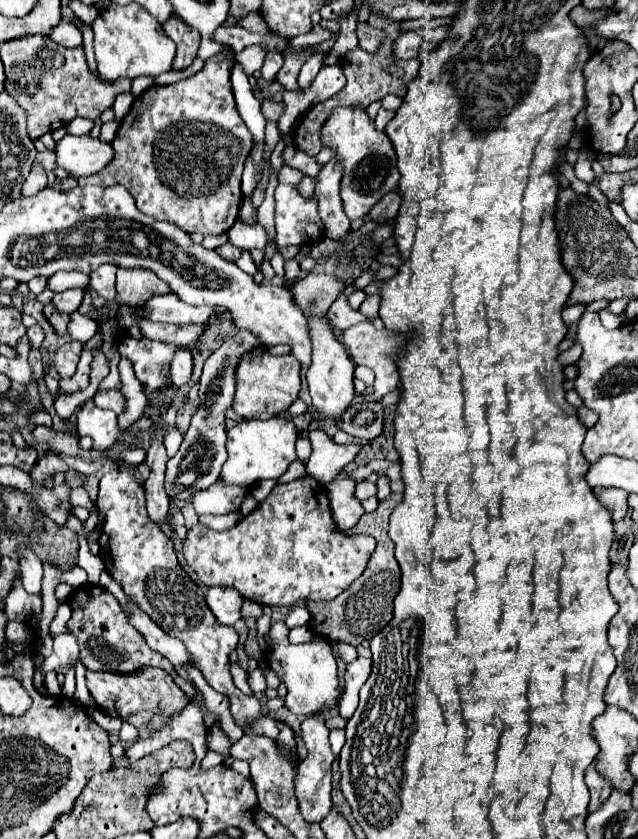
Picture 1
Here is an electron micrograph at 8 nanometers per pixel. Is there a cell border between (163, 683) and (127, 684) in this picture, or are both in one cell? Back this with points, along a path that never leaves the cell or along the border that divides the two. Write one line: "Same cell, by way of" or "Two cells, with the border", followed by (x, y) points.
Same cell, by way of (145, 684)

